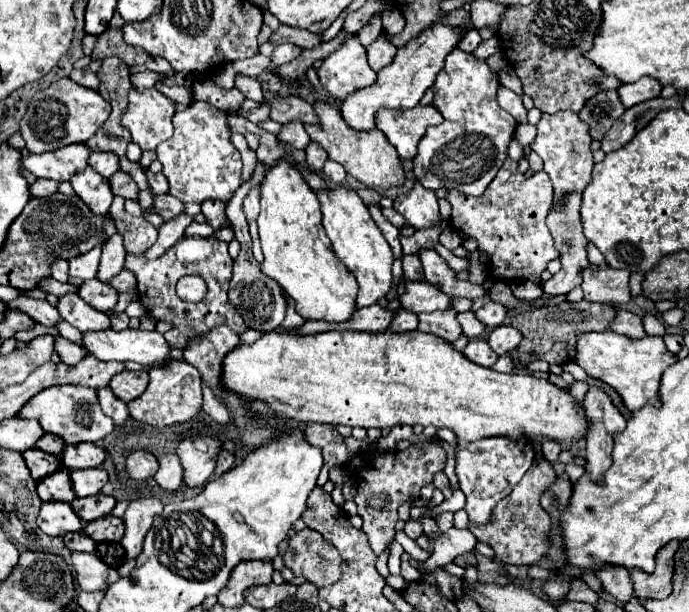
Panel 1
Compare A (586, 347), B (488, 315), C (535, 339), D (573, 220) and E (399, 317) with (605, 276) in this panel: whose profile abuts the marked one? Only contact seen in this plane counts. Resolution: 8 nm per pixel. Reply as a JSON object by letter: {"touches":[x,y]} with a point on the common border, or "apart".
{"A":"apart","B":"apart","C":{"touches":[599,302]},"D":{"touches":[582,274]},"E":"apart"}

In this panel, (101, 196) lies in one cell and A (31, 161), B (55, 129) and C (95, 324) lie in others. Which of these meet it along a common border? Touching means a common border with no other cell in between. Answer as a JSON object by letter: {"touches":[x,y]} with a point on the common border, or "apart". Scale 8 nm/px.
{"A":{"touches":[76,172]},"B":"apart","C":"apart"}

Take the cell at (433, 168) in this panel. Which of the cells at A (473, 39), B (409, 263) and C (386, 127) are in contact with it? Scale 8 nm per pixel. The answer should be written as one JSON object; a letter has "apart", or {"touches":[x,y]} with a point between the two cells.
{"A":{"touches":[463,51]},"B":"apart","C":{"touches":[428,127]}}

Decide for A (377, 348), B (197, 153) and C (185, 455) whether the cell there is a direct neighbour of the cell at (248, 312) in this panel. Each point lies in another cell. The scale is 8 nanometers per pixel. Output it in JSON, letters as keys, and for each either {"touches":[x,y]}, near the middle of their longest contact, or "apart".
{"A":{"touches":[270,330]},"B":{"touches":[233,193]},"C":"apart"}

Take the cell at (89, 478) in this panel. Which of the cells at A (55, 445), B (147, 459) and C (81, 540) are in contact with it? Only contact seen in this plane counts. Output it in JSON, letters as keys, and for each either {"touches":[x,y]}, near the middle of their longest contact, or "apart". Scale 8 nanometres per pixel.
{"A":"apart","B":"apart","C":"apart"}

